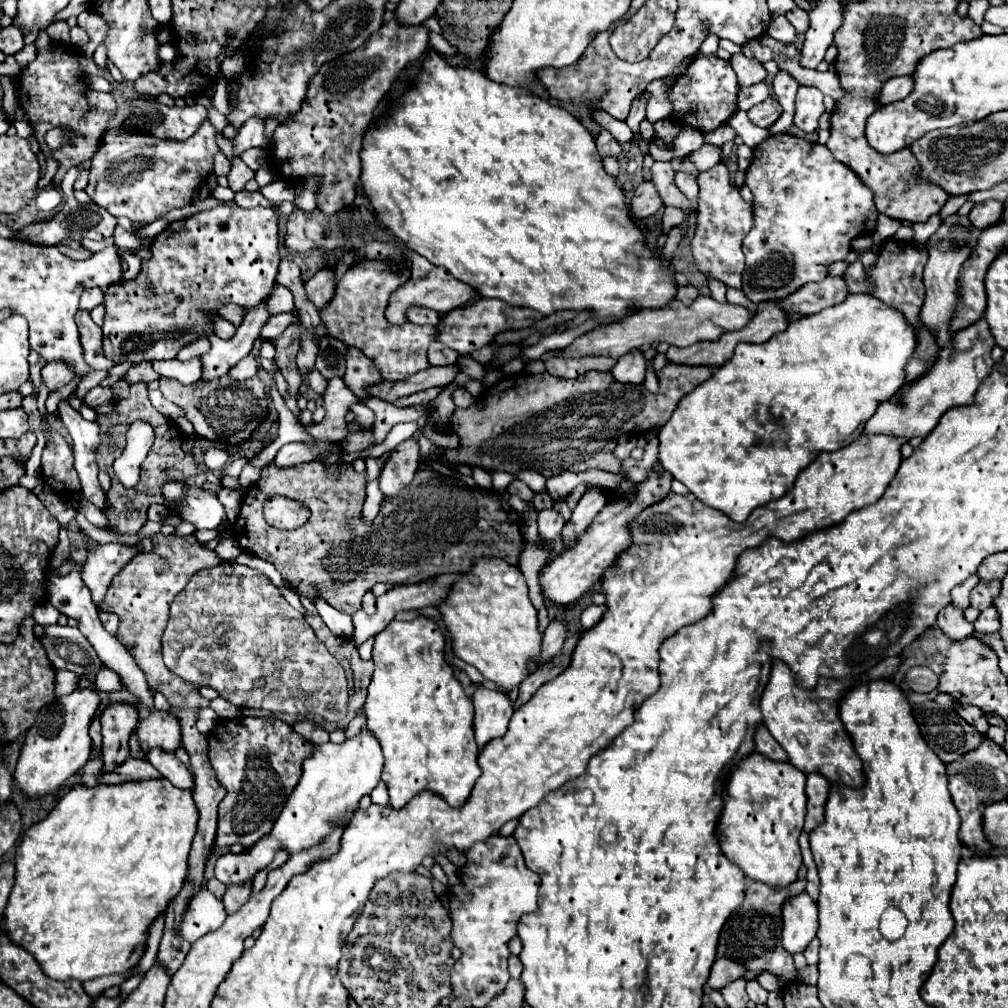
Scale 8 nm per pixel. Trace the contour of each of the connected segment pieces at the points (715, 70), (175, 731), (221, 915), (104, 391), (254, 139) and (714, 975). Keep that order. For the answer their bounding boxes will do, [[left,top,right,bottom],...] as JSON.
[[670,53,738,132],[138,710,182,756],[176,888,226,942],[84,386,112,408],[234,116,264,156],[706,958,746,990]]

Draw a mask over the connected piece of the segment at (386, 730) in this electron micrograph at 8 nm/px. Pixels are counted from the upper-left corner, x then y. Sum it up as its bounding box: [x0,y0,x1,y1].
[364,616,514,808]

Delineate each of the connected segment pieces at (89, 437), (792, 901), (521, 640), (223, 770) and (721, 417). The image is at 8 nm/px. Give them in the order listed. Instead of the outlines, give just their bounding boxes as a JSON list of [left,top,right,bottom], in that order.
[[60,402,106,508],[782,892,818,954],[438,560,542,692],[208,718,314,856],[658,294,916,522]]

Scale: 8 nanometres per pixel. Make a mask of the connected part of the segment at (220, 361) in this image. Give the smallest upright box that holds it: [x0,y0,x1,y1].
[202,304,270,382]

